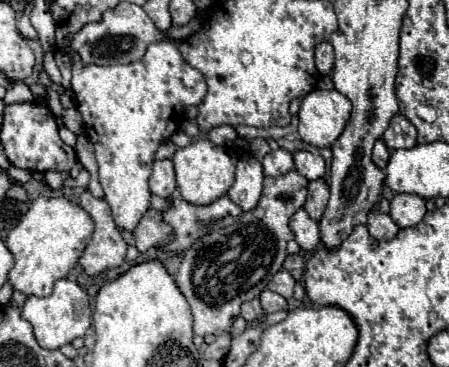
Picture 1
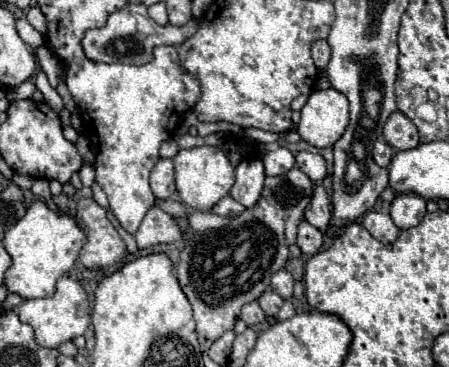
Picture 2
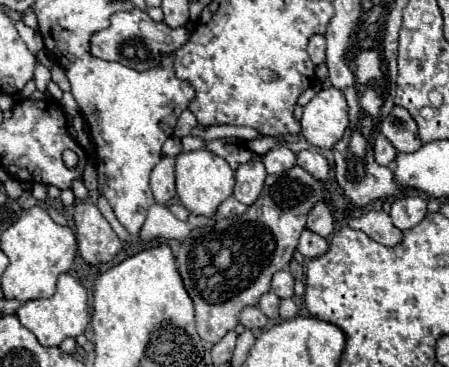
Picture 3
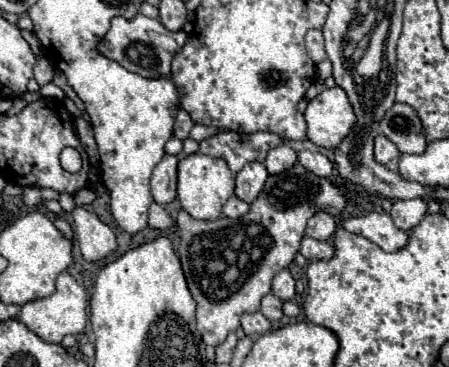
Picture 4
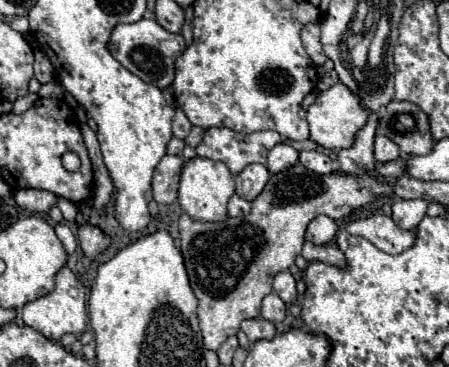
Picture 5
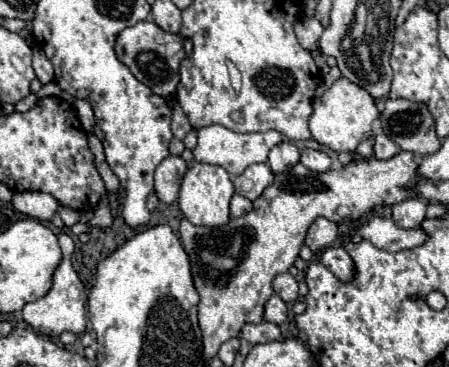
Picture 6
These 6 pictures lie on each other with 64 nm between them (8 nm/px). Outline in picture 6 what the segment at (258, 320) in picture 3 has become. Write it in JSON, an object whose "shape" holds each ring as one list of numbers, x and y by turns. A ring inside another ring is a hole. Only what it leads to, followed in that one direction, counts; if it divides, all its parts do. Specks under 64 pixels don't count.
{"shape":[[262,320,260,324,246,324,242,328,242,338,250,342,250,346,256,344,266,344,266,342,274,342,274,340,282,340,280,330,276,324]]}

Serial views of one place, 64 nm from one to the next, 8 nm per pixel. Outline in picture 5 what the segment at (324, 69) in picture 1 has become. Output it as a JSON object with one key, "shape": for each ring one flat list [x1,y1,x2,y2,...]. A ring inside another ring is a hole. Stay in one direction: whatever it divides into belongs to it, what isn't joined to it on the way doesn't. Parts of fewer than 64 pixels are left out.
{"shape":[[306,24,300,32,300,38,302,38,302,44,308,52,308,56,314,60,316,66,324,66,326,62,326,56,322,52,322,46,320,46,320,26,318,24]]}

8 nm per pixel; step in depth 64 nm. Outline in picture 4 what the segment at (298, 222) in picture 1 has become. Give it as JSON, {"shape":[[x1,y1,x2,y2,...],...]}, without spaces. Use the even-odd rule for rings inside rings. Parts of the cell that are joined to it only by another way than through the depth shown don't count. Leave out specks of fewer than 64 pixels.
{"shape":[[304,236,302,250,300,252,302,252,302,256,306,260,330,260,334,248,328,242,320,242,320,240,314,240,314,238]]}

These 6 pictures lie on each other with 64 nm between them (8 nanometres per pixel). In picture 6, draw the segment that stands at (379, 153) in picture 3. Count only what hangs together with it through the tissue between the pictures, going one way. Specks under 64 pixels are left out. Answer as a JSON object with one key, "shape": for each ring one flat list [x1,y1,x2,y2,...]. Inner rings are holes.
{"shape":[[378,134,372,140,372,148,374,148,374,158,378,158,378,160,388,160,400,152,400,148,384,134]]}

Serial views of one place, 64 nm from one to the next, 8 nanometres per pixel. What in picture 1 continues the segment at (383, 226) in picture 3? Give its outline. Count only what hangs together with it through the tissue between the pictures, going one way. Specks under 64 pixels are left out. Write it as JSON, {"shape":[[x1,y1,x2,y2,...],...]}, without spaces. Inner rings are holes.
{"shape":[[370,212,366,226,368,226,368,232,376,240,392,240,398,234,398,230,400,230,394,224,394,220,388,214,382,214,382,212]]}

